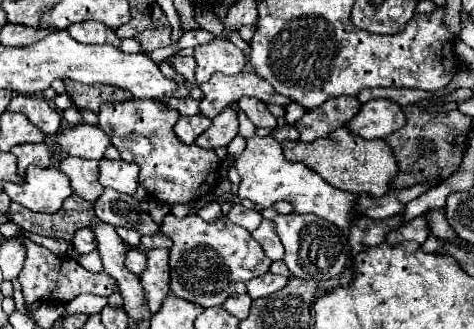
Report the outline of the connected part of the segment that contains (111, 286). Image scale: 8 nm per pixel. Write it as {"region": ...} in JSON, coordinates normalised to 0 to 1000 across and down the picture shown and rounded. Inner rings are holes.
{"region":[[[40,714],[36,726],[53,751],[53,769],[57,769],[49,824],[40,836],[44,884],[53,897],[57,927],[65,927],[70,915],[129,915],[129,921],[141,921],[141,915],[158,909],[162,897],[181,891],[228,906],[236,891],[251,888],[247,854],[224,827],[192,830],[192,824],[175,818],[150,781],[124,781],[124,775],[108,769],[103,757],[70,739],[65,726],[57,726],[49,714]]]}

